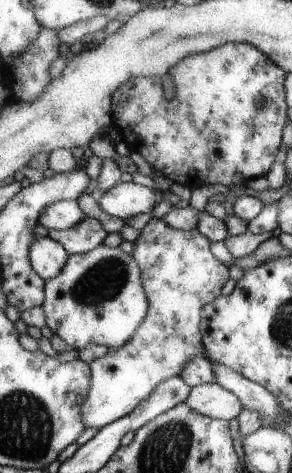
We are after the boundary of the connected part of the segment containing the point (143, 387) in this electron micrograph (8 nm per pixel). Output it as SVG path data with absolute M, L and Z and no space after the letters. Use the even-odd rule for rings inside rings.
M152 217L140 230L133 242L131 256L138 262L142 281L147 293L148 312L132 339L119 349L112 349L93 360L91 367L91 390L83 404L83 421L88 427L101 429L130 414L146 400L155 388L165 380L179 376L183 368L204 353L202 337L203 308L220 296L222 286L228 282L228 268L210 252L210 240L197 228L188 232L172 228L162 219Z

